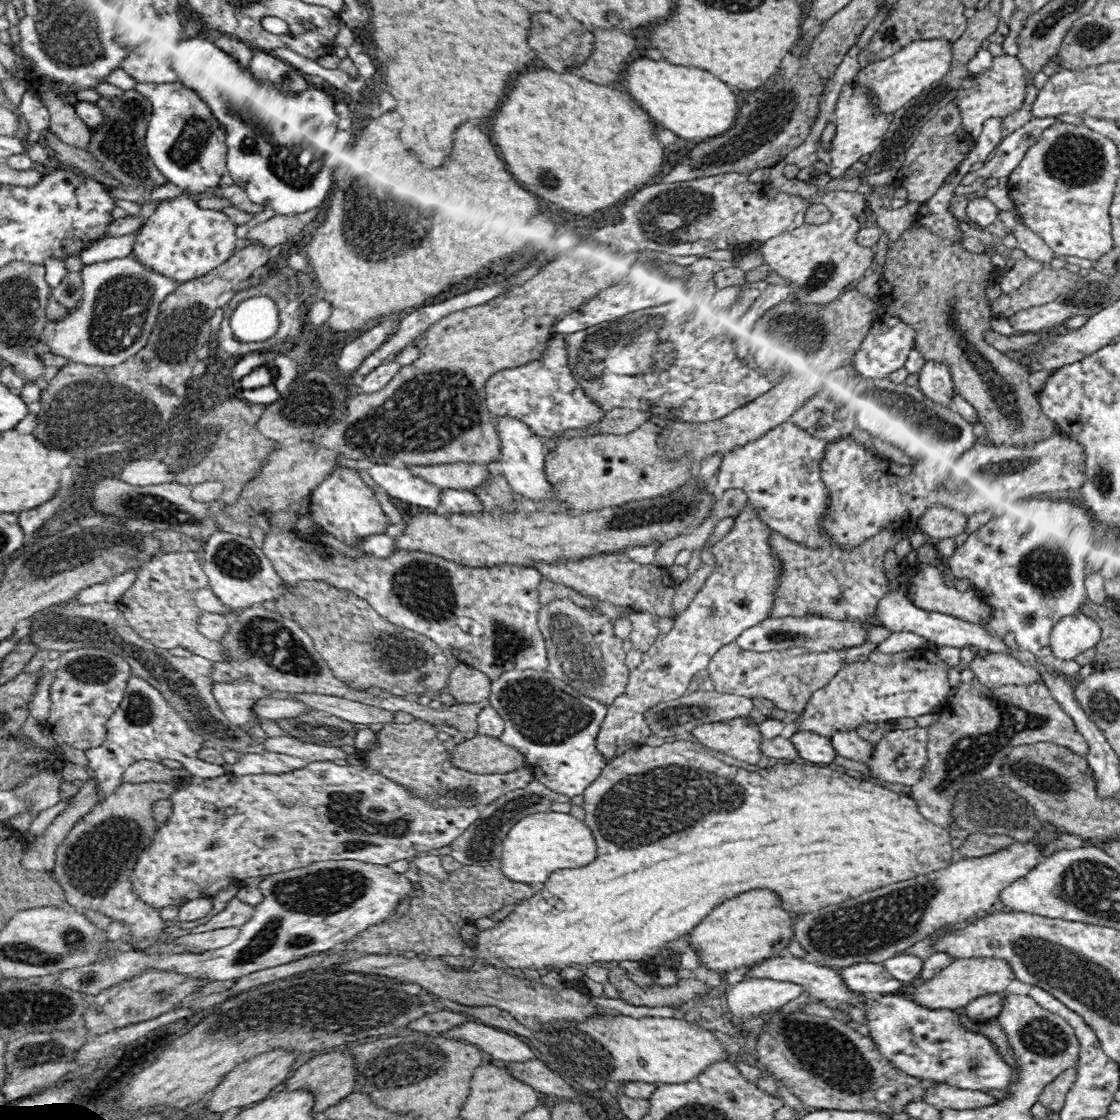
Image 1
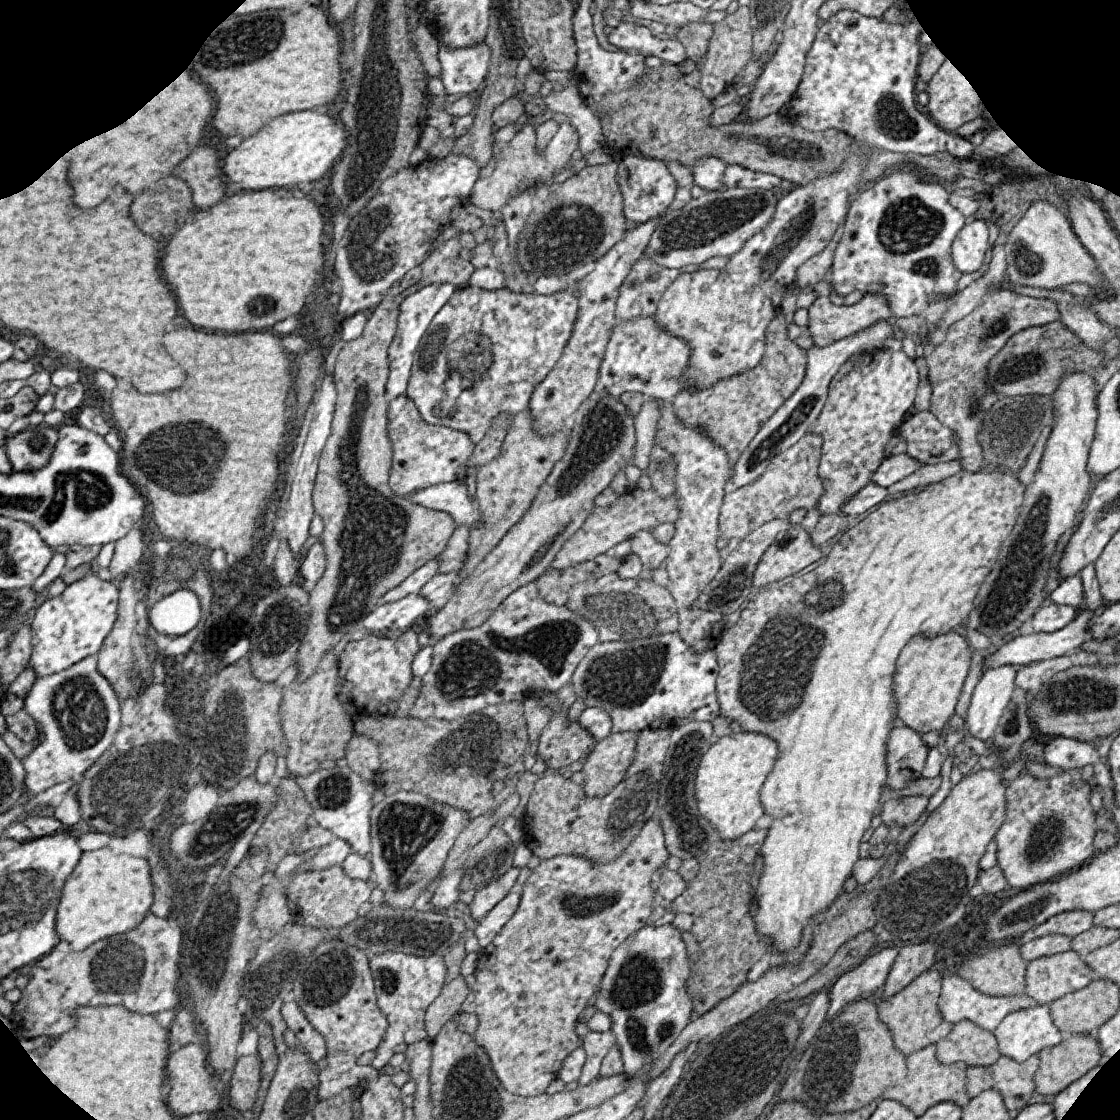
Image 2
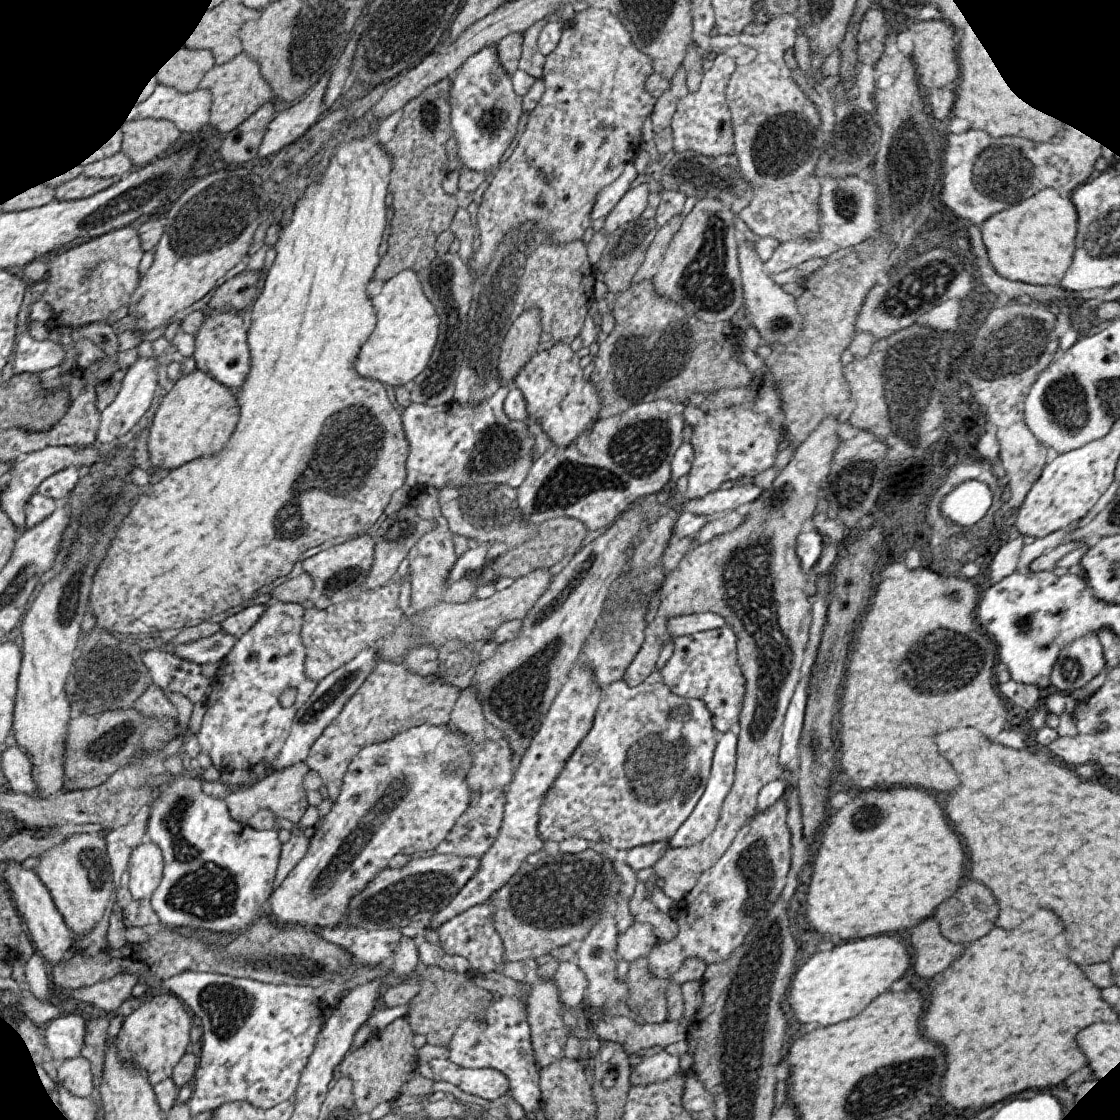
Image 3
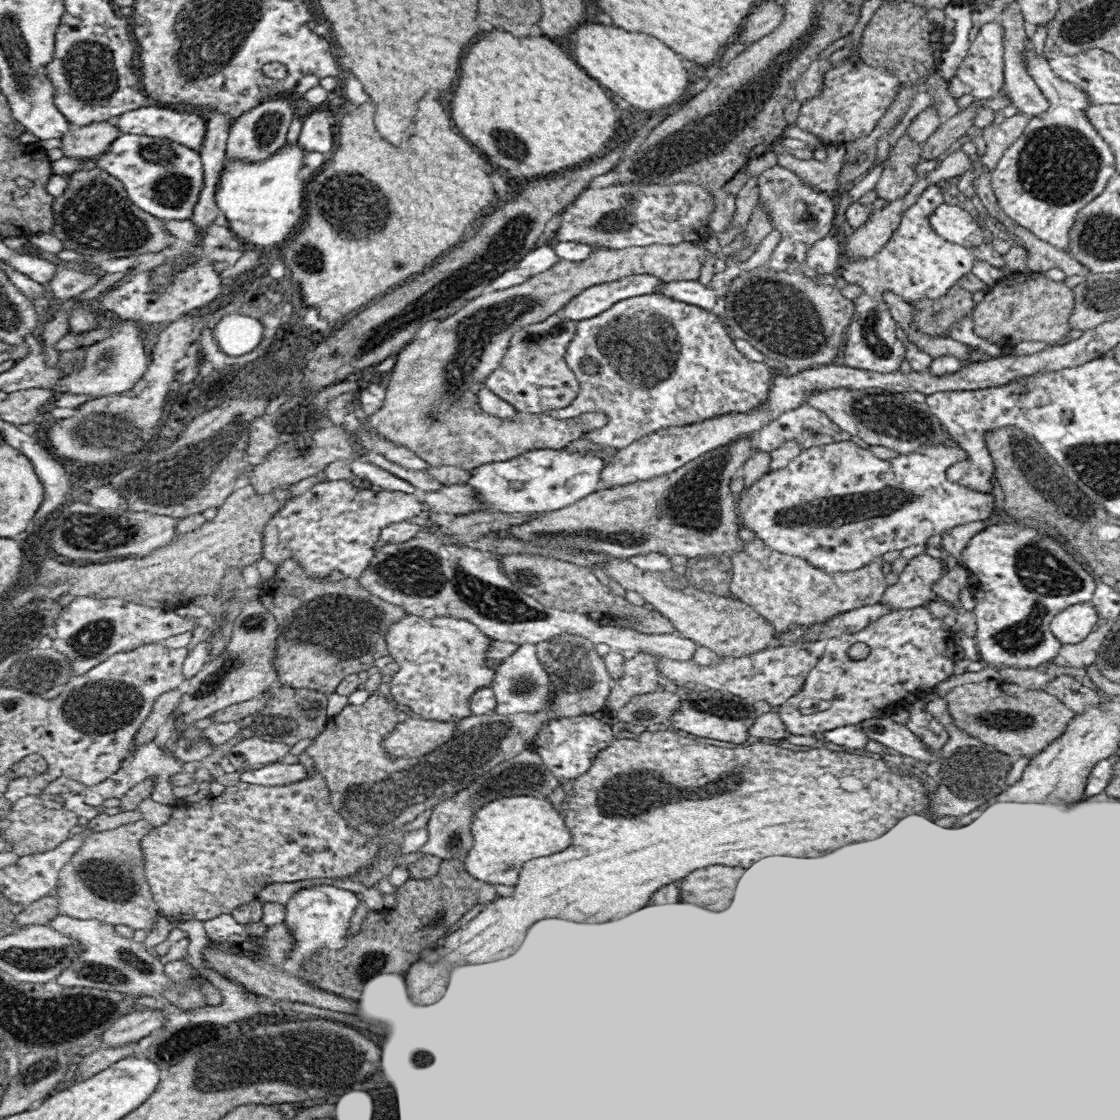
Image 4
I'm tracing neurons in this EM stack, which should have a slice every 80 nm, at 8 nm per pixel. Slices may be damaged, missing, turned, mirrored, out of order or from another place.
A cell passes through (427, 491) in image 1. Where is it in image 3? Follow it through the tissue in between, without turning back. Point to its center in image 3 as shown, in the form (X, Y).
(721, 501)

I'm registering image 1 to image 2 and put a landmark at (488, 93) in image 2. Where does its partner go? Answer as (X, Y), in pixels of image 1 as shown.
(845, 175)

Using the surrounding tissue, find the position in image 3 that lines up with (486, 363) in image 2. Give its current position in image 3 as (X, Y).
(637, 765)

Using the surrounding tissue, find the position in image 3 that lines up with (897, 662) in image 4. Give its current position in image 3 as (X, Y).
(249, 713)

